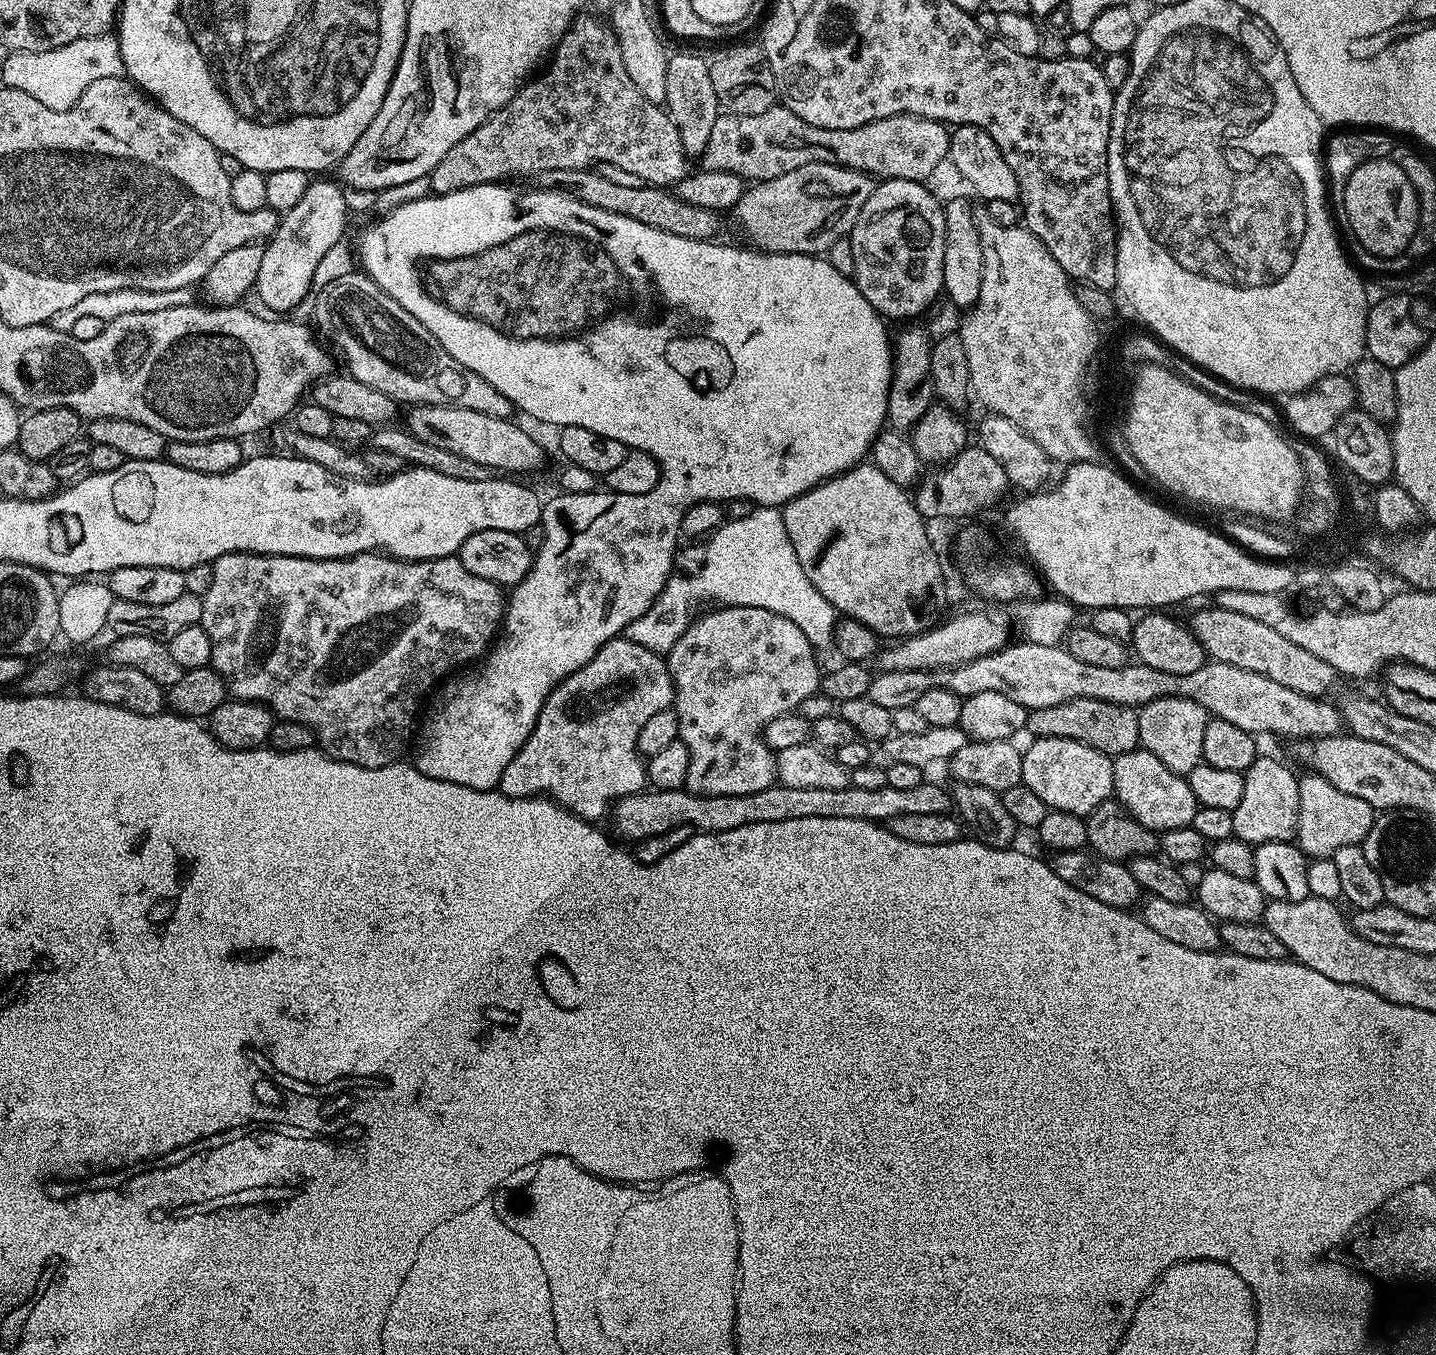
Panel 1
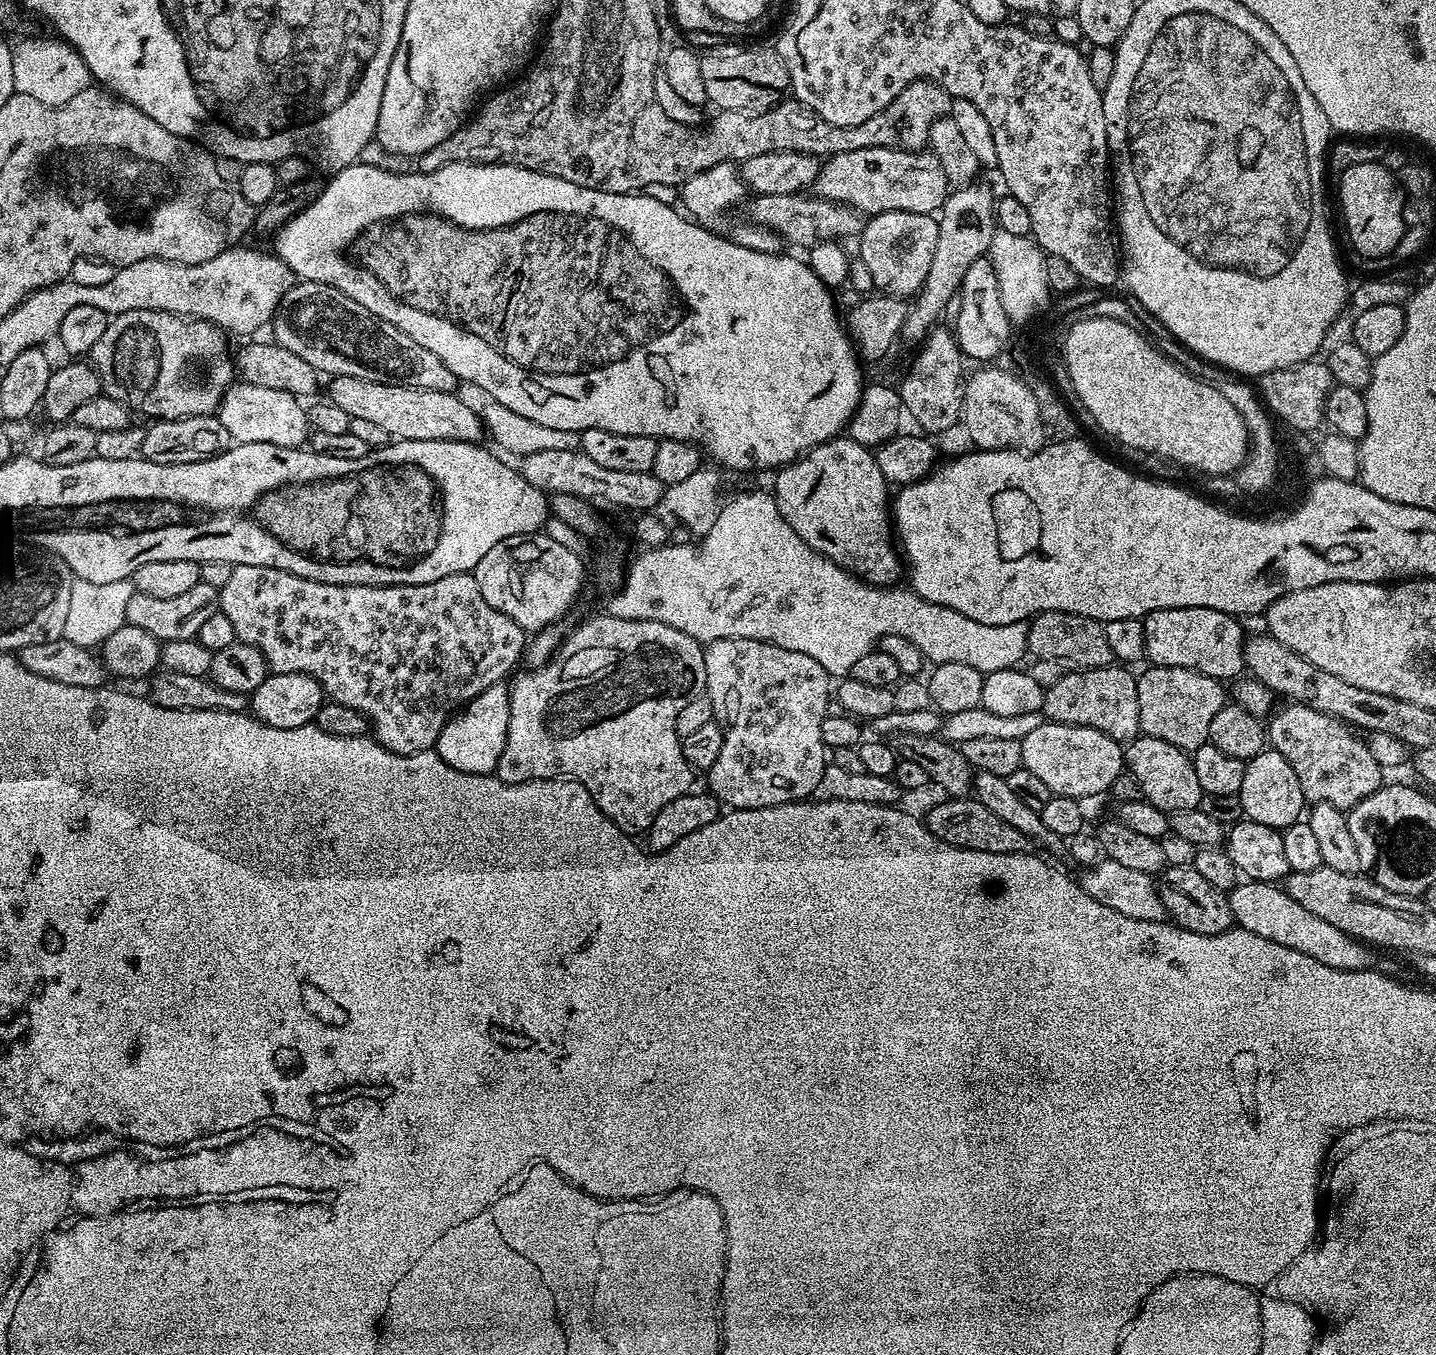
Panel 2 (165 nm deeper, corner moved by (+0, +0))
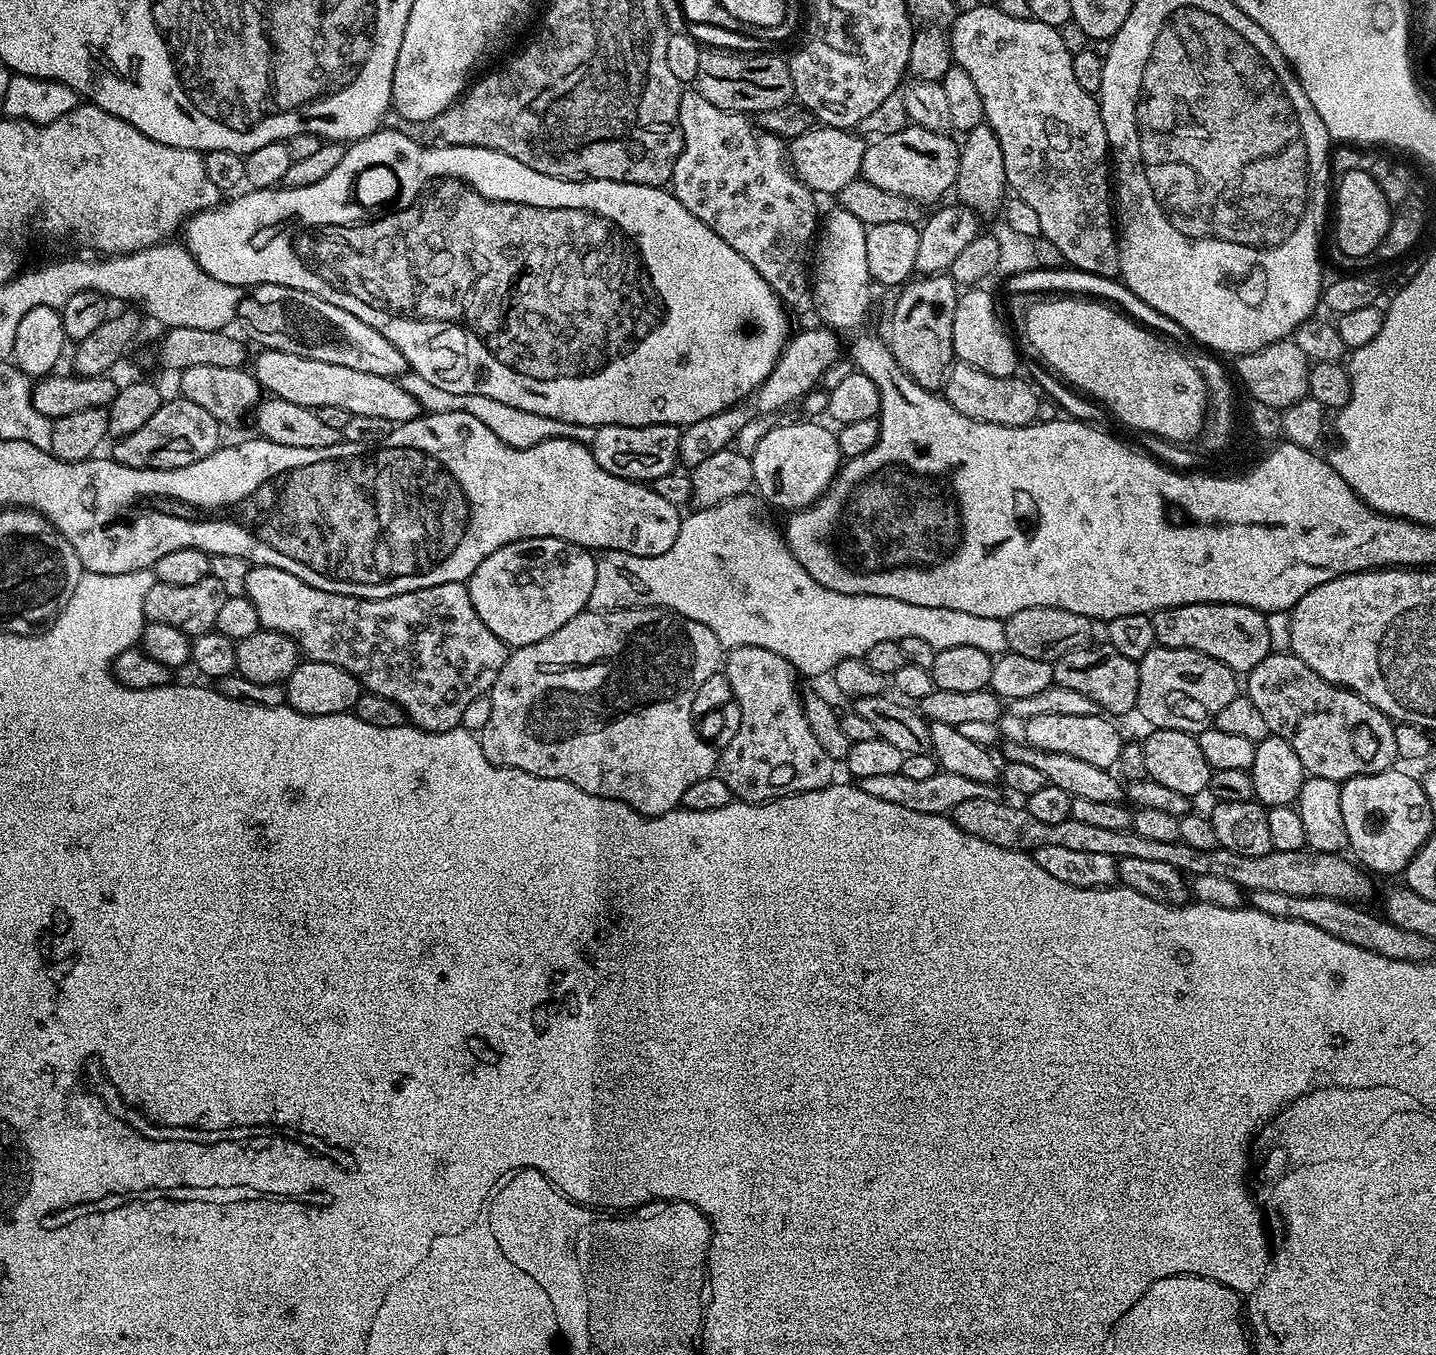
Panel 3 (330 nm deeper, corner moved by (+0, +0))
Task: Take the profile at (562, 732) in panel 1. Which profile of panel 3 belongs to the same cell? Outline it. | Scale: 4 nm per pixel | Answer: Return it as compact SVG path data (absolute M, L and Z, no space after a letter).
M664 608L585 610L570 618L566 626L558 626L554 634L530 646L513 648L509 651L508 660L502 666L490 693L492 705L488 708L488 721L485 722L484 729L478 732L482 754L486 754L486 758L492 764L503 768L517 768L538 778L565 780L586 790L586 794L620 800L623 804L638 810L643 816L661 816L680 804L682 794L686 794L686 790L693 782L698 782L717 771L717 749L700 736L697 721L692 715L692 707L694 693L697 692L698 686L702 686L702 682L706 682L710 674L721 671L721 668L722 645L718 642L714 630L710 630L710 626L702 626L702 622L694 622L690 618L680 616L677 612L668 612Z

